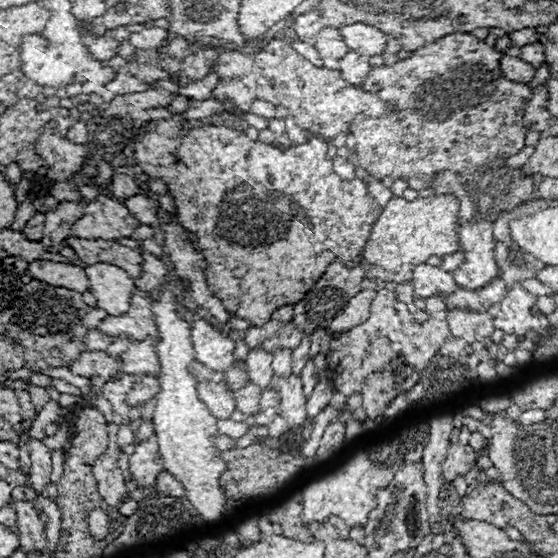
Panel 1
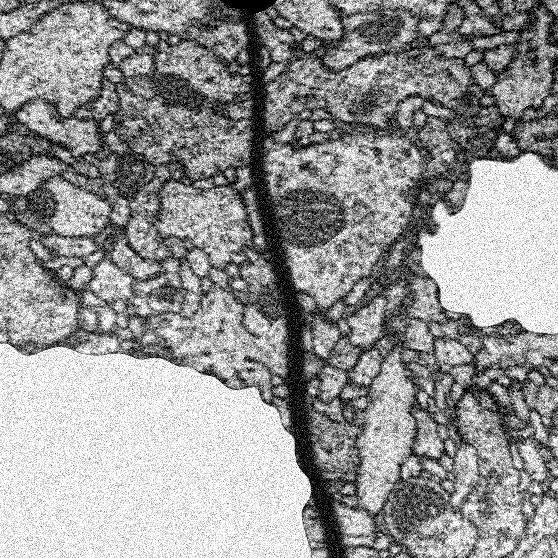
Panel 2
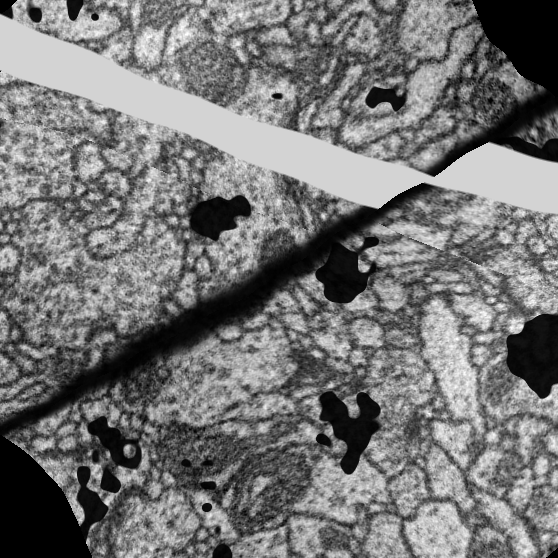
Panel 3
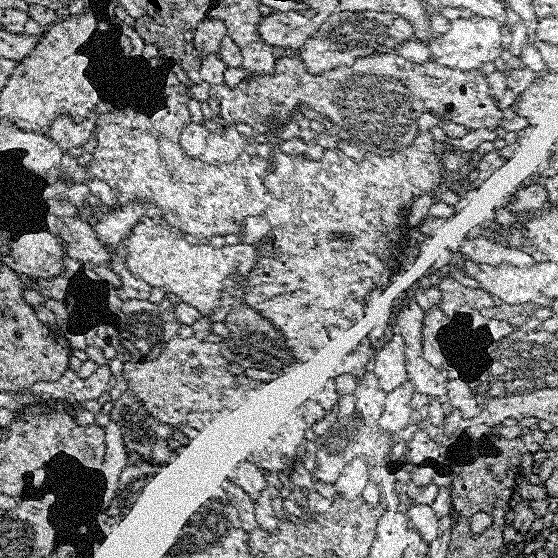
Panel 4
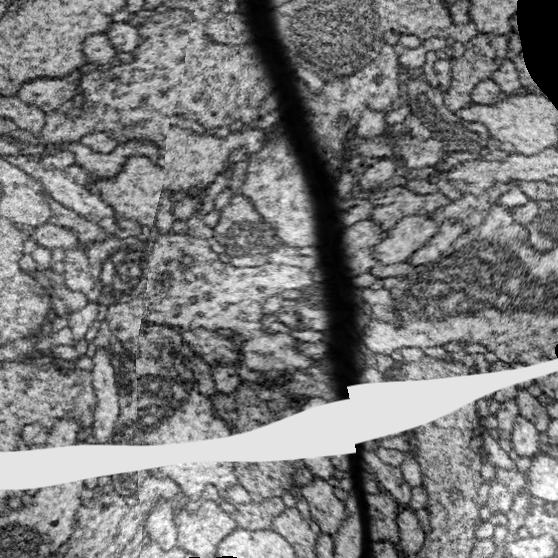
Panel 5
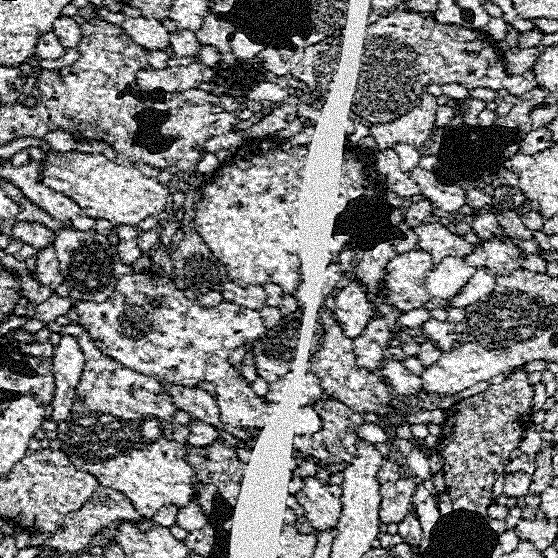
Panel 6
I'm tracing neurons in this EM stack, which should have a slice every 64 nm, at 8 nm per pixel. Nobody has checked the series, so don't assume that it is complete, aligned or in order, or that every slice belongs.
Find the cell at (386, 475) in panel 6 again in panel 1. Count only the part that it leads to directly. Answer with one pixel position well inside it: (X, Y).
(167, 485)

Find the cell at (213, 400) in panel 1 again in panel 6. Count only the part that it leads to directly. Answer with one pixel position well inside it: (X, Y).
(369, 351)

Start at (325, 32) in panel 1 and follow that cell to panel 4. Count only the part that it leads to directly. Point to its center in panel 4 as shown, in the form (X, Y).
(231, 55)

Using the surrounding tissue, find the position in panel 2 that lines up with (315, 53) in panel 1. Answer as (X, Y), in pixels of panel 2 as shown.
(273, 68)

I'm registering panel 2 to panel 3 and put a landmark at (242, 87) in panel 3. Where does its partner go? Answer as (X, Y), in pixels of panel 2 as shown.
(388, 138)

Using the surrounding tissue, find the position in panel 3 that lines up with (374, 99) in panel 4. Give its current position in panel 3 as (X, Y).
(199, 59)

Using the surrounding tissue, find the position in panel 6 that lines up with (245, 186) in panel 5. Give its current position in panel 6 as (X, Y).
(192, 223)

